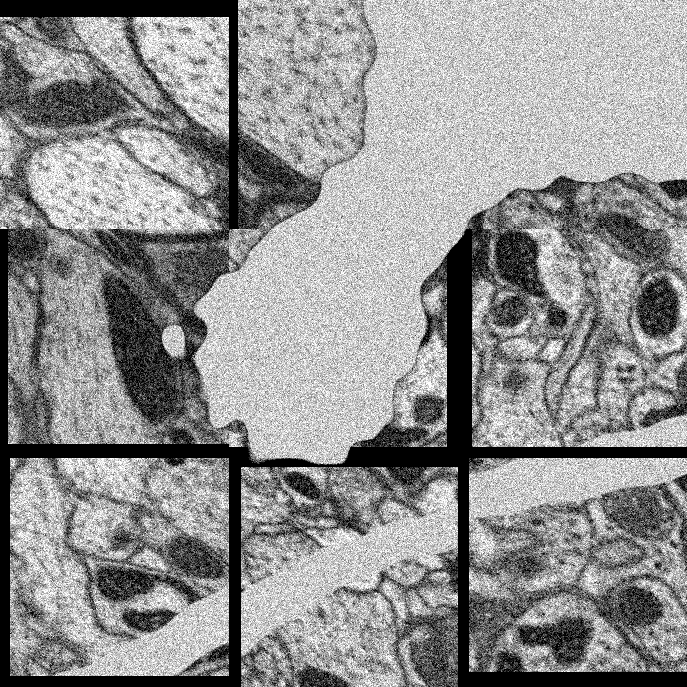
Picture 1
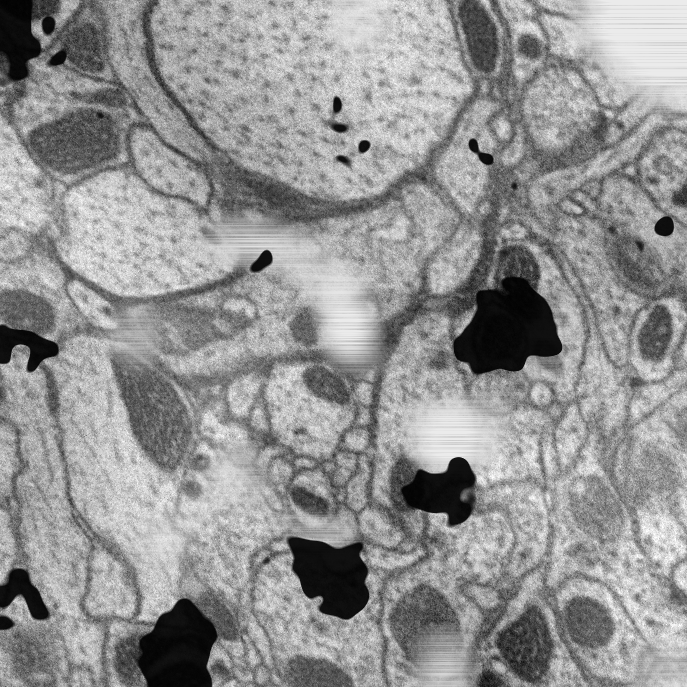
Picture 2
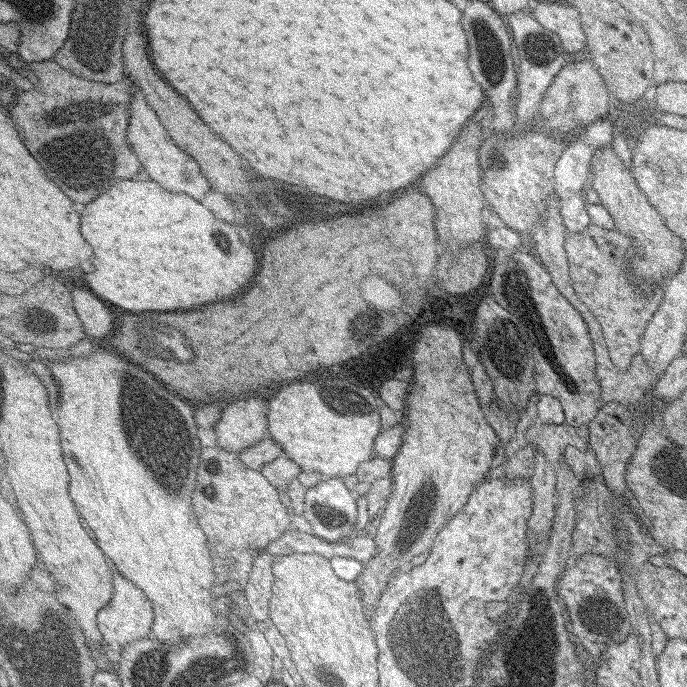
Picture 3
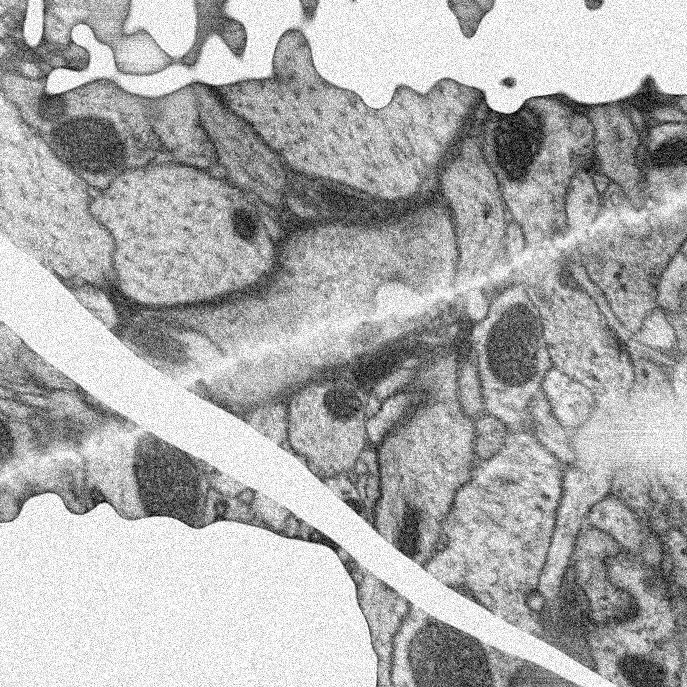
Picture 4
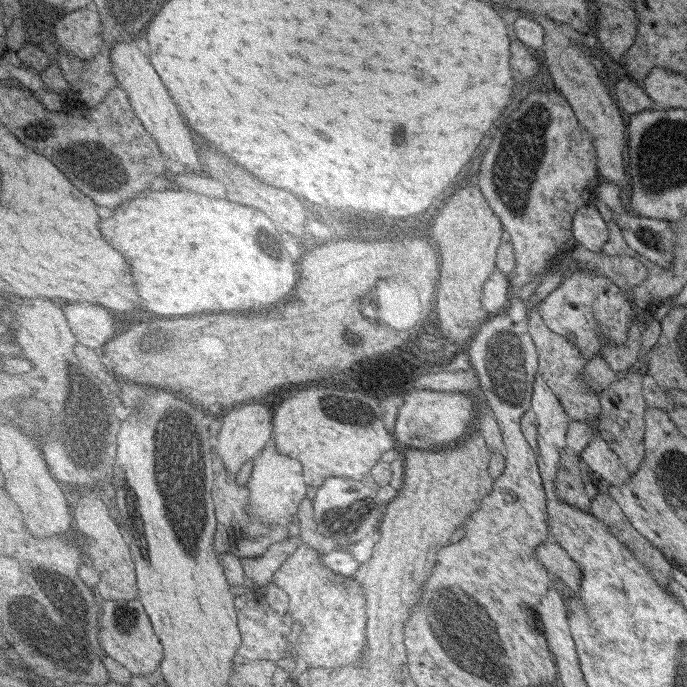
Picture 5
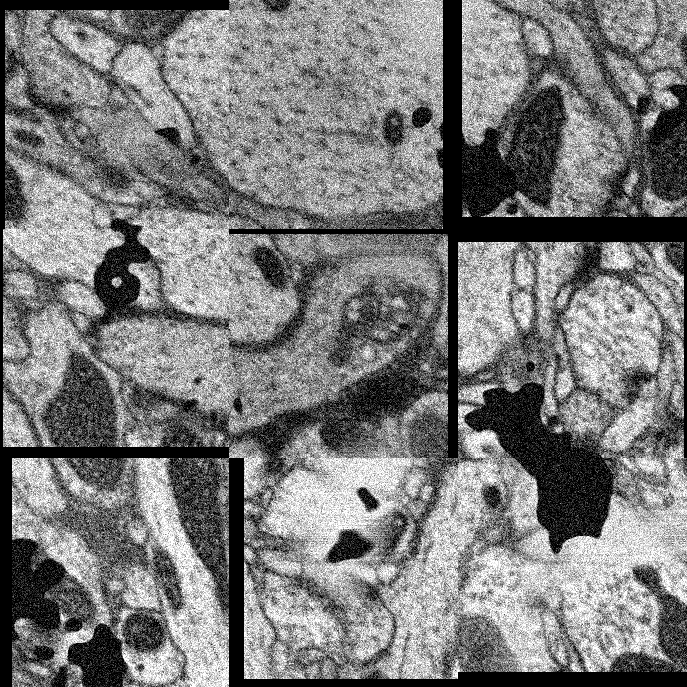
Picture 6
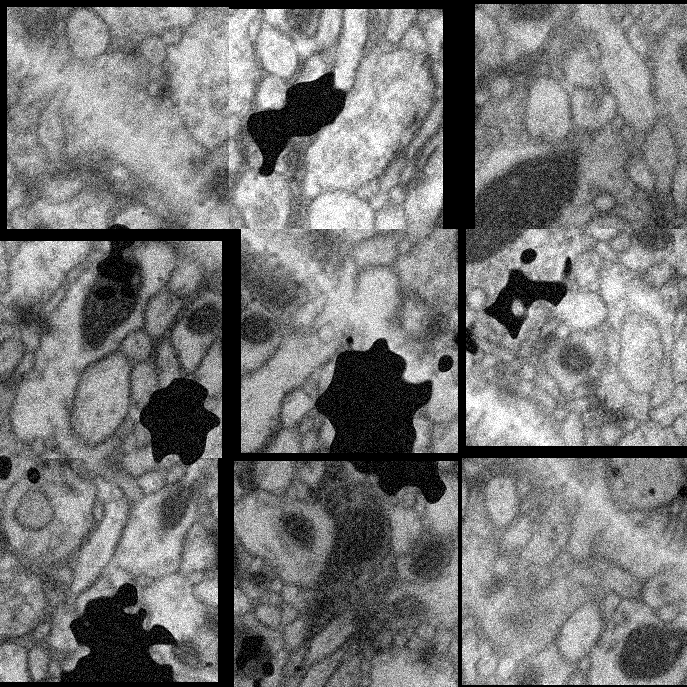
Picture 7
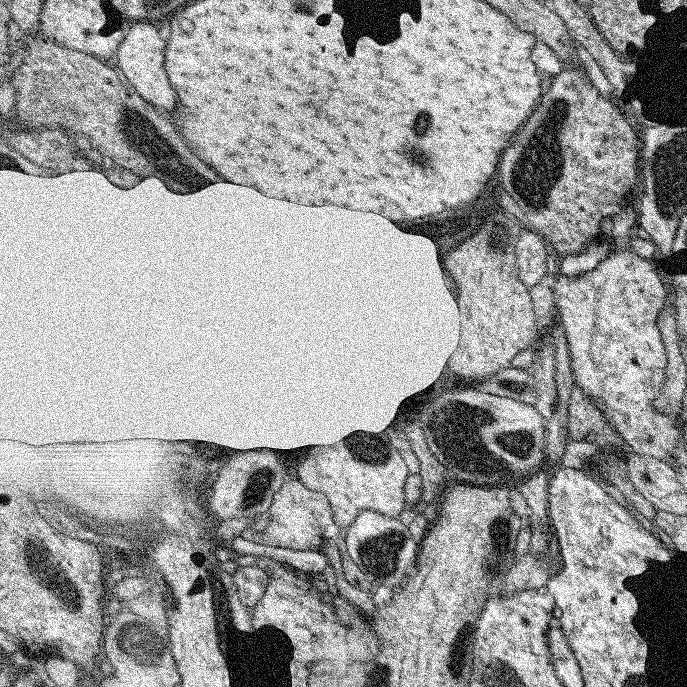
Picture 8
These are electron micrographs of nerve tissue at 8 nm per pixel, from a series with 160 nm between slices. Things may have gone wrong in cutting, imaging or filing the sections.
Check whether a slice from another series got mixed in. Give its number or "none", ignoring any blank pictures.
7

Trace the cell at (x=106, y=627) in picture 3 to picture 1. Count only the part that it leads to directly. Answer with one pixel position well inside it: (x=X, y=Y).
(x=103, y=528)

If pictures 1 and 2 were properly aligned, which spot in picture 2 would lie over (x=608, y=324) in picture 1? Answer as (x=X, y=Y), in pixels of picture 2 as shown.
(x=593, y=357)

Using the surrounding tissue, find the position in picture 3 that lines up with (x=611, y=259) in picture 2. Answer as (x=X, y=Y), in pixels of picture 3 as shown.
(x=602, y=267)

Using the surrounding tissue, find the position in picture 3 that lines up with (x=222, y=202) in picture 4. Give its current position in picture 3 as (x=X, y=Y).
(x=216, y=225)

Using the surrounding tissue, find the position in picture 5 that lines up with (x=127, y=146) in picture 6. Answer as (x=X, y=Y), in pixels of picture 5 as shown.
(x=124, y=138)

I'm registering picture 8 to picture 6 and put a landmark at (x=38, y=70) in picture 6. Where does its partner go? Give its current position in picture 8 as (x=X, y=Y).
(x=33, y=61)

